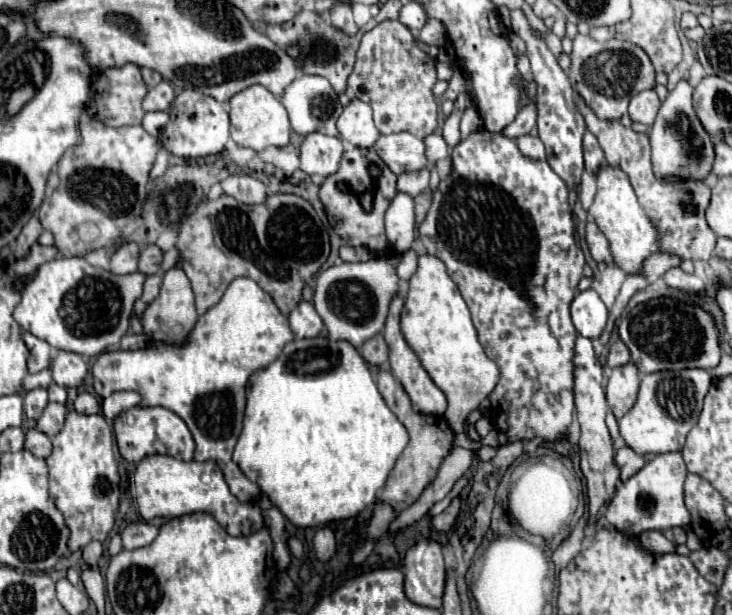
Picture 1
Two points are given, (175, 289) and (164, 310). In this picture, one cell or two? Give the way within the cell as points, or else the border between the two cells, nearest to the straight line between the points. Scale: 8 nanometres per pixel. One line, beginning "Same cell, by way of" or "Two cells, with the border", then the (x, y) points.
Same cell, by way of (172, 301)

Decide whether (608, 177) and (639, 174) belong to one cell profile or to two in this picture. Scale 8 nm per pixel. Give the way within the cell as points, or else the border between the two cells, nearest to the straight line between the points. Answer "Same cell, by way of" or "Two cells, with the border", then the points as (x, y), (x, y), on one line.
Two cells, with the border (606, 164), (621, 168), (628, 174), (642, 208), (646, 211), (656, 230), (658, 230), (660, 250)

